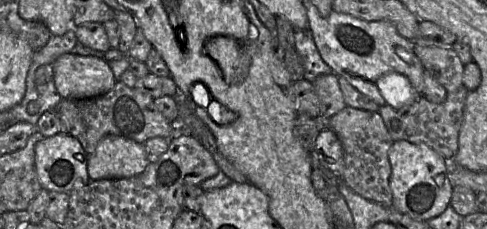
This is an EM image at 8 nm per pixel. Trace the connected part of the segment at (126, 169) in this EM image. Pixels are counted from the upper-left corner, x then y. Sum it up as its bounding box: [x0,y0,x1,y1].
[87,136,148,180]

